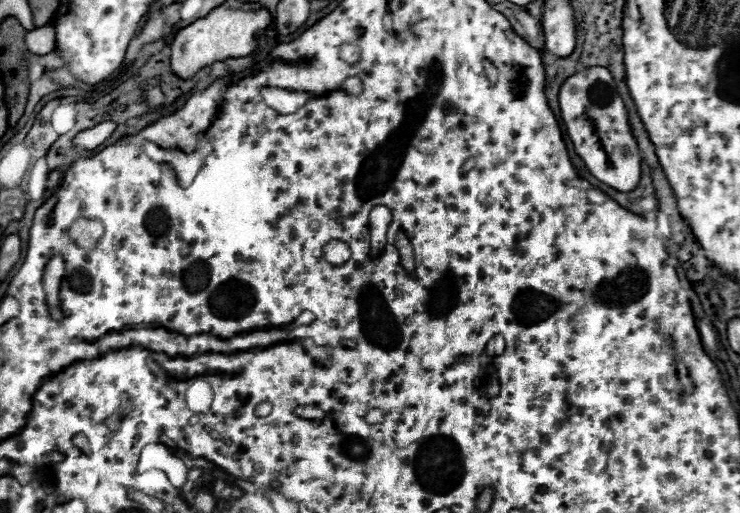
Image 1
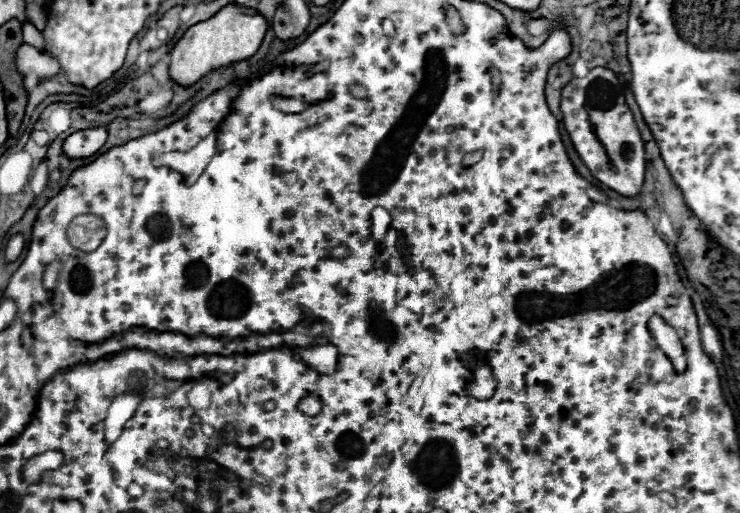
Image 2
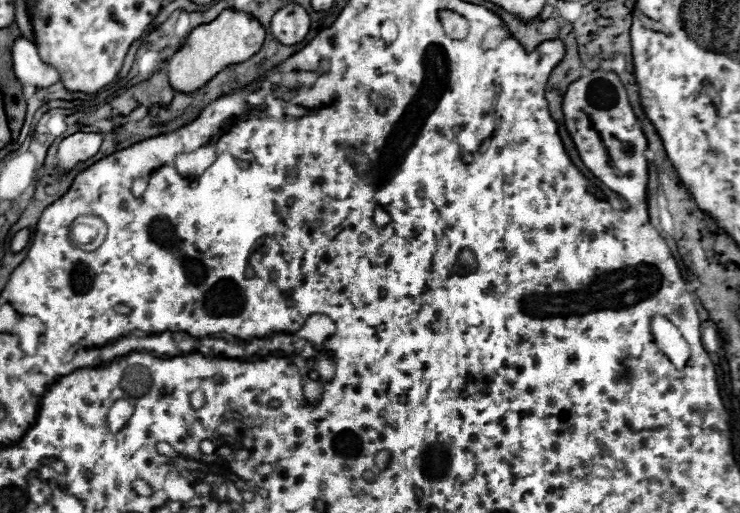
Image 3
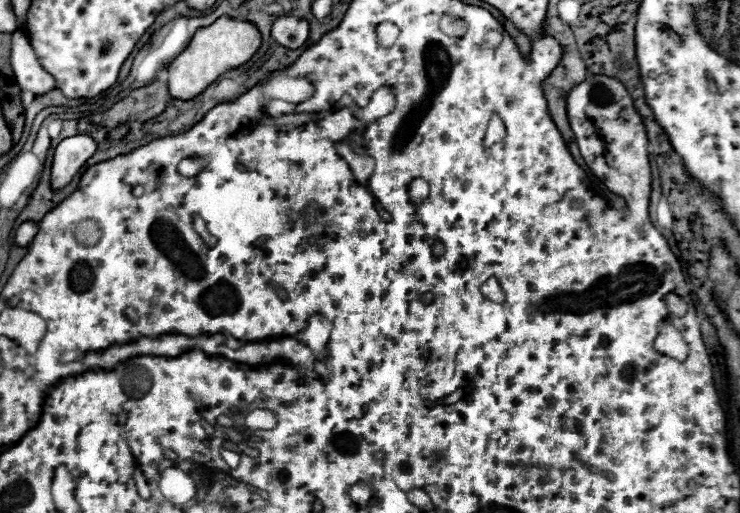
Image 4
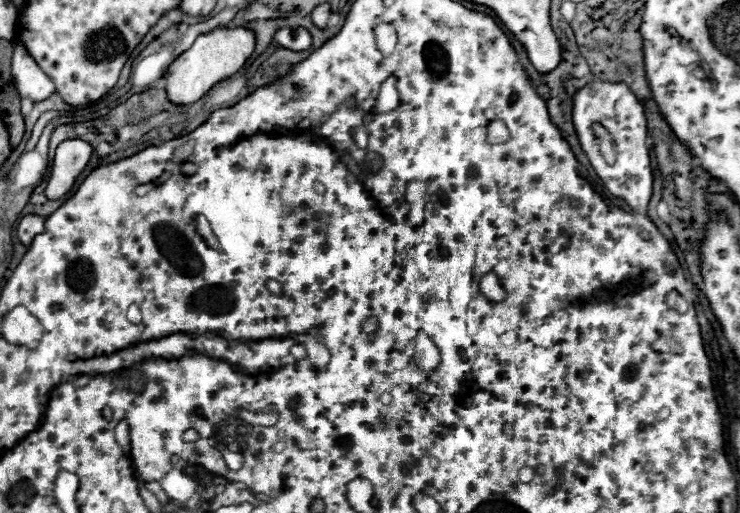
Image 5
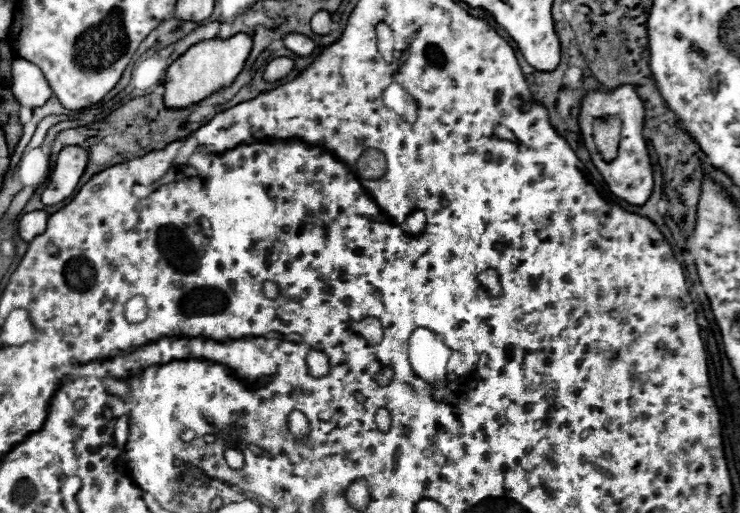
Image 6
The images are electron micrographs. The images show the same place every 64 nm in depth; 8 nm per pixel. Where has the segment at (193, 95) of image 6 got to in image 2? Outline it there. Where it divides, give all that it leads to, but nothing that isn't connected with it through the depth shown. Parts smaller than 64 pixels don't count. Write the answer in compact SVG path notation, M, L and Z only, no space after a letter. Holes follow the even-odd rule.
M228 4L220 8L212 18L190 26L182 38L174 44L170 56L170 76L182 86L190 86L210 70L226 66L230 62L250 58L262 44L262 38L268 30L268 20L256 10L242 8L238 4Z

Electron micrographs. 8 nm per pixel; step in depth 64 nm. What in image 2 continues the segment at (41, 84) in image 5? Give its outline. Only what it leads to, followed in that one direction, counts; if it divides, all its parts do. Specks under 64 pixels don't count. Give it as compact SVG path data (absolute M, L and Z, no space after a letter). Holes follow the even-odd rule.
M22 44L22 48L18 50L18 70L28 76L28 74L38 74L40 80L46 80L50 76L54 76L54 72L60 72L60 62L54 56L42 54L36 48Z

